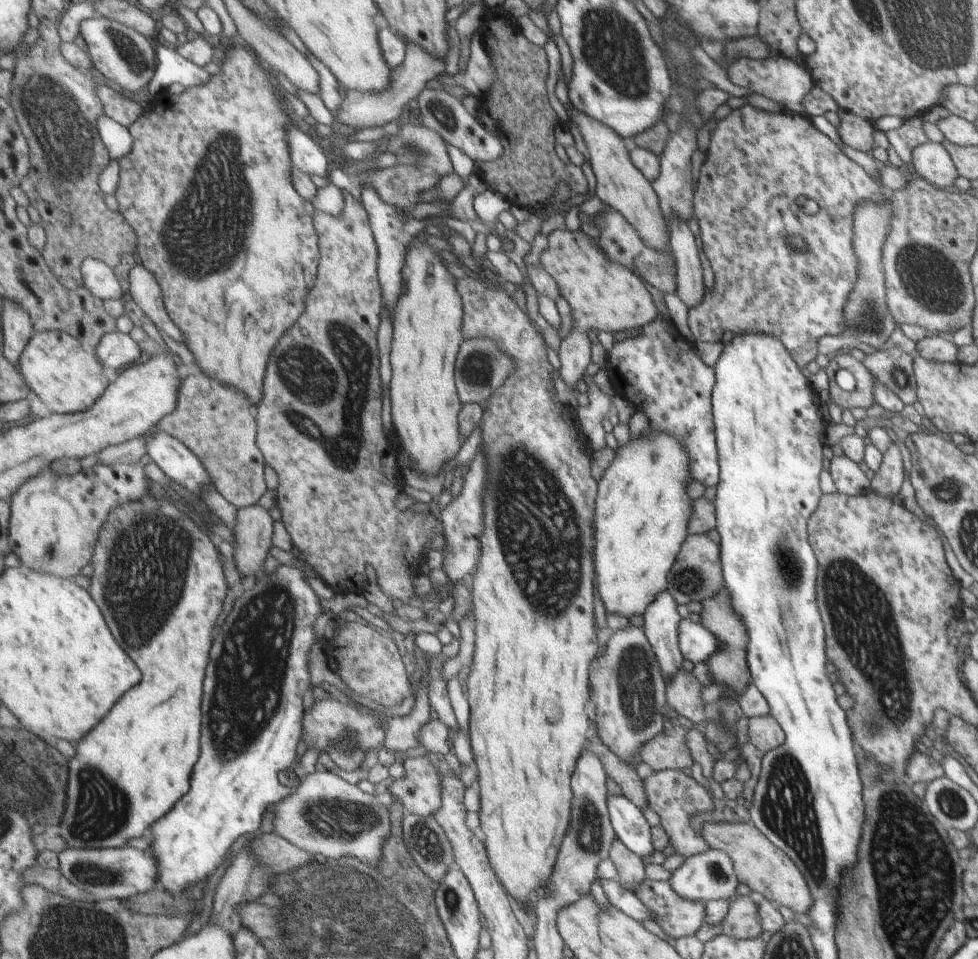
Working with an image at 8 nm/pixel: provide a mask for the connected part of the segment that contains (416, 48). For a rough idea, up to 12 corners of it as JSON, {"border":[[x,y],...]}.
{"border":[[407,43],[382,93],[347,89],[334,116],[354,131],[381,127],[445,70]]}

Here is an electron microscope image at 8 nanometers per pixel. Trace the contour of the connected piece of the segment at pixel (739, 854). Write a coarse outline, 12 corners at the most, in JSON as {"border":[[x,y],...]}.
{"border":[[751,821],[698,833],[729,857],[737,882],[775,908],[813,898],[793,860]]}

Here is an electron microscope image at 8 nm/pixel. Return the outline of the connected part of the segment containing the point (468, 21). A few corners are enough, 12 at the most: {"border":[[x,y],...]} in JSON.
{"border":[[471,4],[453,22],[459,37],[458,71],[469,58],[470,36],[483,23],[486,7]]}

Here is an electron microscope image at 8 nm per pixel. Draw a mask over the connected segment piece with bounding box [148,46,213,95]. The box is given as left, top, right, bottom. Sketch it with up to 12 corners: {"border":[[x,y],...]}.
{"border":[[159,46],[159,66],[148,86],[151,95],[175,82],[186,90],[213,75],[198,64]]}

